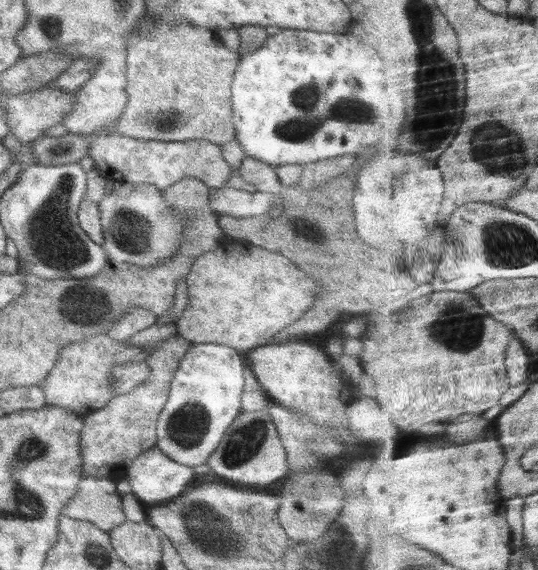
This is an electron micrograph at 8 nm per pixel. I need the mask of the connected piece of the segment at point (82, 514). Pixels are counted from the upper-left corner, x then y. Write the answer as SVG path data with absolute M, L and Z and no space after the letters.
M82 477L75 496L62 508L62 513L69 518L92 522L108 533L126 520L121 497L111 479Z

